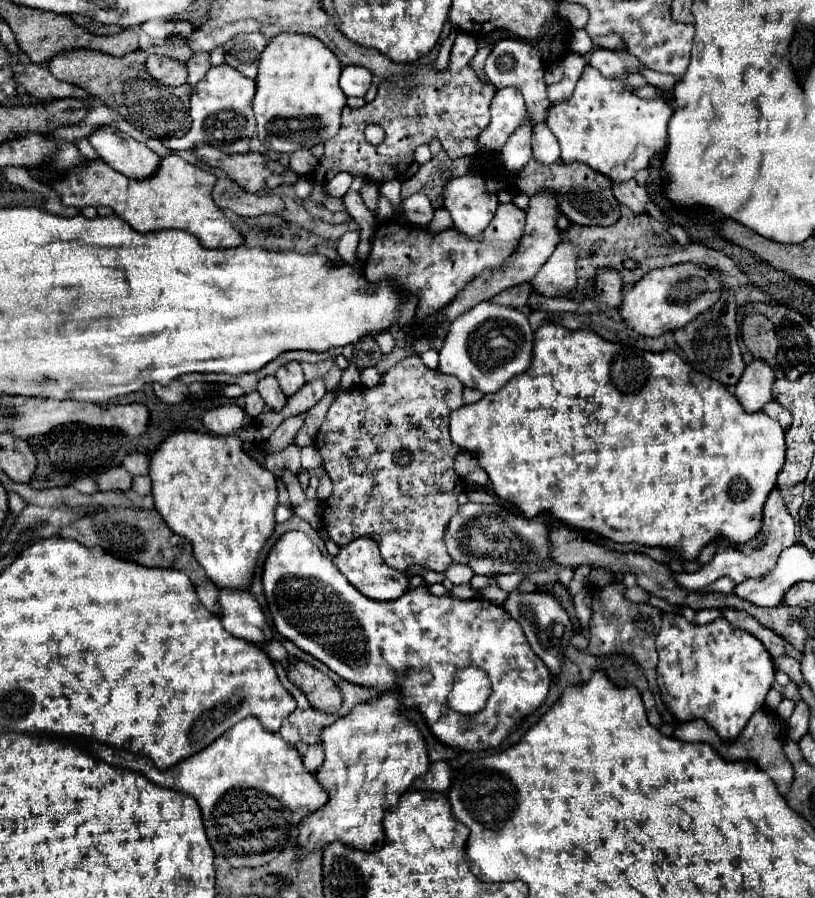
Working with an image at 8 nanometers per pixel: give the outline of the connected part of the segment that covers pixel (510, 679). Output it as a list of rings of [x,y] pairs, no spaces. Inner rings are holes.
[[[300,531],[284,533],[284,537],[280,537],[268,551],[262,567],[262,587],[274,627],[282,637],[294,641],[302,651],[320,659],[346,681],[374,687],[376,691],[392,689],[396,681],[400,681],[398,689],[406,697],[404,707],[418,707],[434,737],[444,745],[464,751],[498,747],[502,739],[520,723],[520,719],[536,711],[548,695],[548,683],[552,683],[552,679],[548,681],[548,667],[540,661],[540,657],[536,657],[536,653],[532,653],[524,631],[512,617],[508,617],[504,607],[498,607],[484,597],[468,601],[454,599],[452,595],[436,597],[426,589],[426,585],[422,585],[410,589],[396,601],[372,601],[348,585],[348,579],[332,565],[332,559],[326,557],[322,549]],[[470,665],[488,673],[492,681],[492,695],[482,711],[462,715],[448,707],[446,695],[452,689],[454,673]]]

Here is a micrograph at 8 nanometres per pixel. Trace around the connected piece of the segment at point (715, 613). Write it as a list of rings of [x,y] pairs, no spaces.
[[[702,609],[702,611],[698,611],[694,623],[702,625],[702,623],[710,623],[712,619],[718,619],[718,617],[722,617],[722,611],[720,609]]]

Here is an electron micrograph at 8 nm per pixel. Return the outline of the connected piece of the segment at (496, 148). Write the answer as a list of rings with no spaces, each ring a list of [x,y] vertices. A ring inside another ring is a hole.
[[[514,87],[498,89],[490,105],[490,125],[478,135],[480,149],[492,155],[500,153],[508,137],[512,137],[512,133],[524,123],[526,115],[528,113],[526,113],[524,97],[518,89]]]

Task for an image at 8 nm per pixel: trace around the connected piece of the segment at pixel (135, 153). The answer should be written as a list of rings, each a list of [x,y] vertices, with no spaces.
[[[102,125],[100,129],[96,129],[96,133],[88,137],[88,141],[112,169],[128,177],[150,177],[160,163],[160,157],[144,143],[138,143],[132,137],[120,137],[118,131],[110,125]]]

